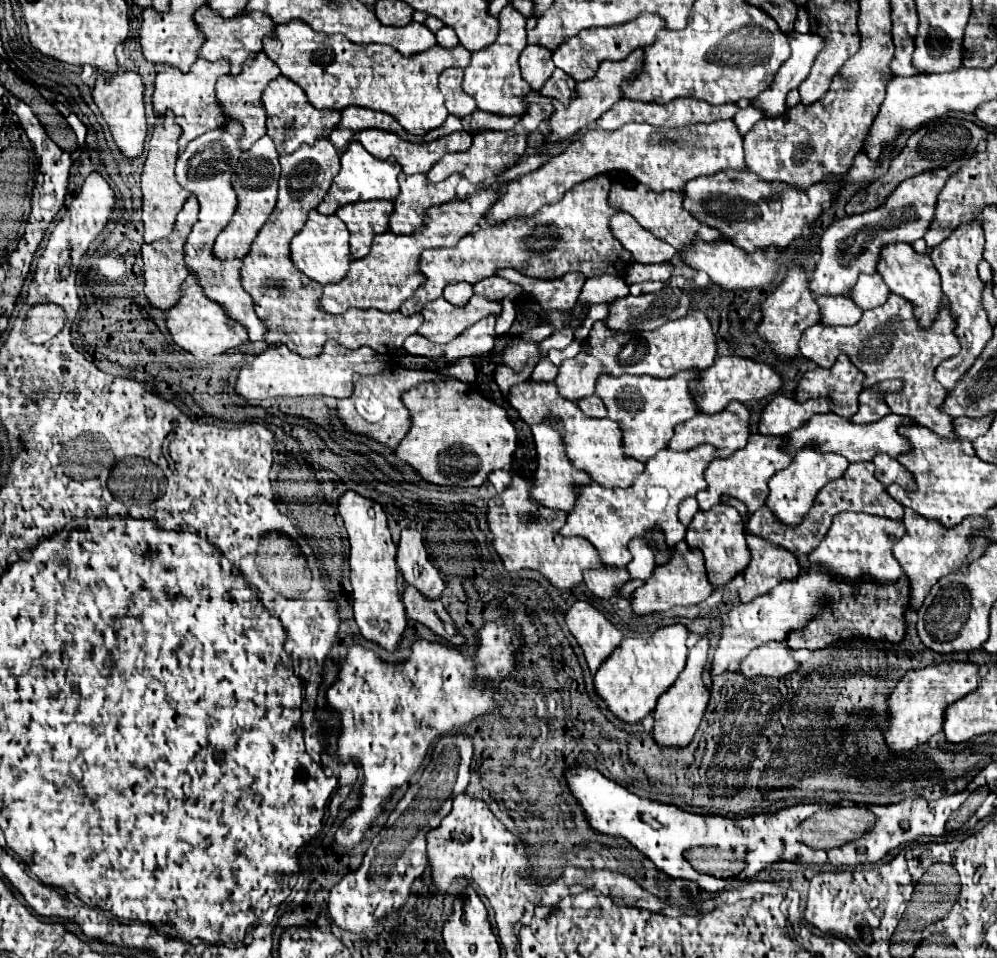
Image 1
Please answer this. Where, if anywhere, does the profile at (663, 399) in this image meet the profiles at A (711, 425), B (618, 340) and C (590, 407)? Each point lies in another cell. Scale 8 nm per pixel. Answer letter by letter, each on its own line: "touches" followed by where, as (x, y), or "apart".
A: touches (681, 422)
B: touches (643, 374)
C: touches (602, 402)

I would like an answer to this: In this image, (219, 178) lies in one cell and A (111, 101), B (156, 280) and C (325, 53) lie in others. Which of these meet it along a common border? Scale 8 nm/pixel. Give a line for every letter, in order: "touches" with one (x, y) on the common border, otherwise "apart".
A: apart
B: touches (190, 231)
C: apart

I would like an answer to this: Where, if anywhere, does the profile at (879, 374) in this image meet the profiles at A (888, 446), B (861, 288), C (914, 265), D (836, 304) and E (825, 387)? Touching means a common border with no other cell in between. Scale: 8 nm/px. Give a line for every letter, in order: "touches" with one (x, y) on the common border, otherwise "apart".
A: touches (906, 416)
B: touches (879, 305)
C: touches (915, 309)
D: touches (842, 325)
E: touches (851, 361)

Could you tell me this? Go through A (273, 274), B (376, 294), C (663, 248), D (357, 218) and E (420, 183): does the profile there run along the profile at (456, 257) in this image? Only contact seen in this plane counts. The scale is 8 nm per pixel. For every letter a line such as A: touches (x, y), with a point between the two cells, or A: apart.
A: touches (408, 314)
B: touches (434, 248)
C: touches (618, 239)
D: apart
E: apart

